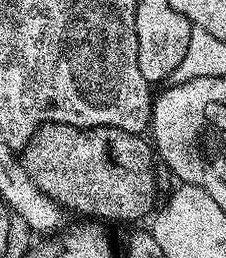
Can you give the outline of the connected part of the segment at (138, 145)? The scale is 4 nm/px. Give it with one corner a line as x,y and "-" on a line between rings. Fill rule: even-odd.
49,122
39,127
19,157
30,180
62,208
89,206
89,202
93,202
93,206
101,206
101,202
121,202
121,190
125,190
125,222
135,222
156,207
157,198
155,154
152,145
143,139
125,131
119,134
114,126
85,129
-
117,146
121,155
109,159

